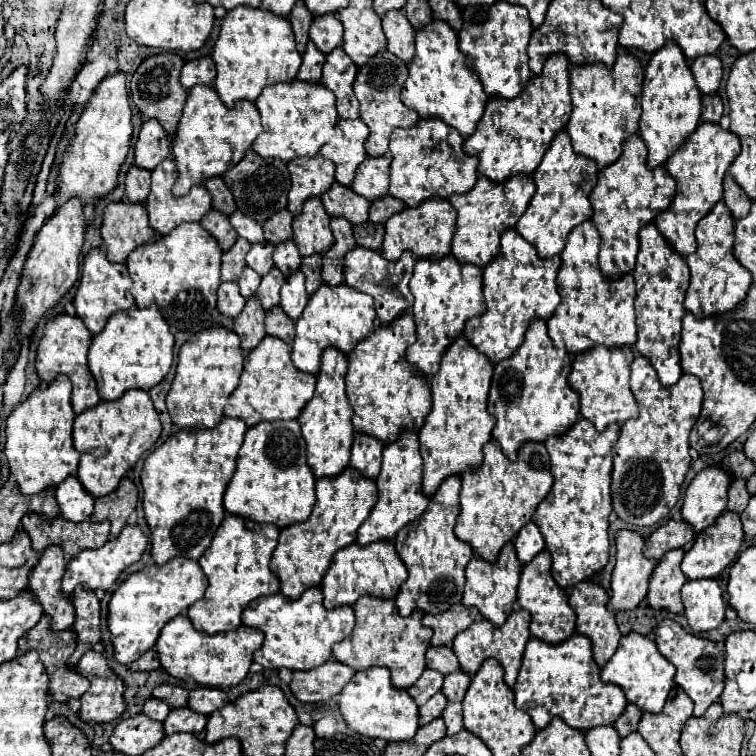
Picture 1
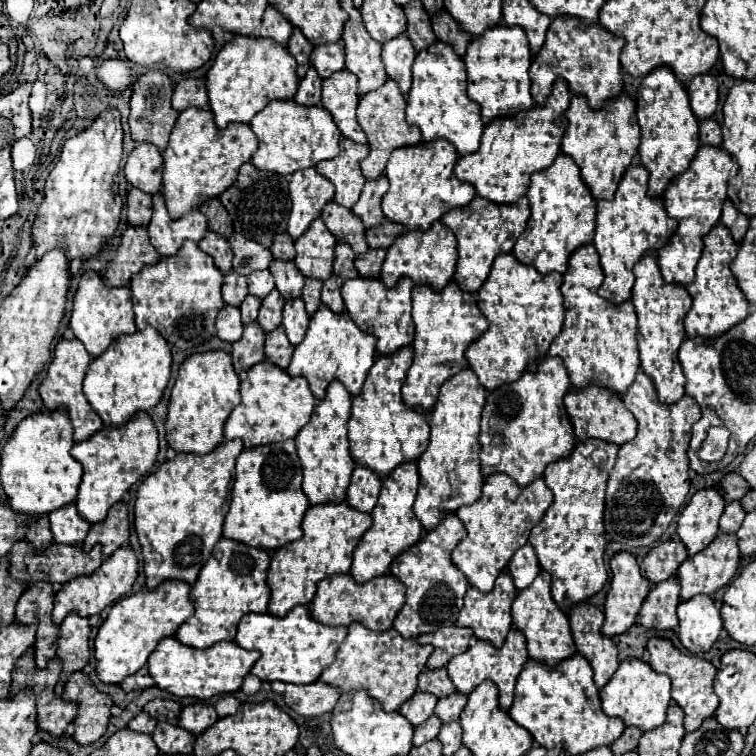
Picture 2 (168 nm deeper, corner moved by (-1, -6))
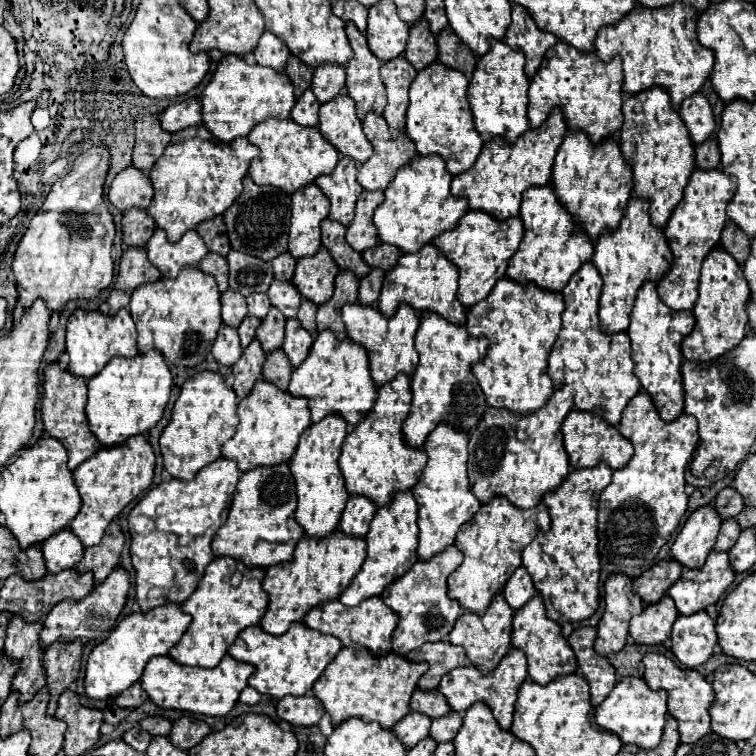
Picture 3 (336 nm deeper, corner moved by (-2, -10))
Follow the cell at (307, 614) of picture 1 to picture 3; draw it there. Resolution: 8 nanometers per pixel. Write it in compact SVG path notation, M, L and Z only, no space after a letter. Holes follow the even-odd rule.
M295 623L289 627L285 635L271 635L263 631L259 625L251 625L243 629L235 643L229 647L229 655L255 665L255 673L249 677L249 685L255 687L259 693L281 699L285 695L305 695L325 667L333 661L339 653L341 643L333 635L323 635L315 629L309 629L305 623Z

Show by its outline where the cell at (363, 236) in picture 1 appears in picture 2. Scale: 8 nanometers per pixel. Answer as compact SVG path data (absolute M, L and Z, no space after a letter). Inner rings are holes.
M368 249L366 255L356 259L358 273L362 277L366 277L366 279L378 277L380 269L382 269L382 263L384 263L384 257L386 257L386 251L382 251L382 249Z

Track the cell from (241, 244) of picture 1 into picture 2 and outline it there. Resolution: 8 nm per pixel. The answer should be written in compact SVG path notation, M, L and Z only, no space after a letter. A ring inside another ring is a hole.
M230 271L224 277L224 285L222 285L222 297L226 305L234 305L240 307L240 303L244 301L244 297L248 295L248 283L246 277L242 275L234 275L234 271Z

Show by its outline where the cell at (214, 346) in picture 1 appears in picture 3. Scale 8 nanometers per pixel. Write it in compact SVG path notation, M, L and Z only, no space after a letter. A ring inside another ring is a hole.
M199 371L181 385L179 399L173 405L171 421L159 439L163 465L177 479L193 479L195 473L221 457L221 445L237 427L237 395L221 373Z

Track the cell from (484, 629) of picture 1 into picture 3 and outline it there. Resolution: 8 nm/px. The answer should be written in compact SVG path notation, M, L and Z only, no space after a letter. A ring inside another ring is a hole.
M511 649L503 659L501 663L489 671L487 675L483 675L479 669L475 669L475 665L467 665L467 667L459 667L455 671L449 671L441 683L439 683L439 691L447 697L447 703L453 711L467 711L473 703L477 701L483 701L491 707L495 719L499 721L499 725L503 729L509 729L511 727L511 721L513 721L513 705L515 705L515 699L517 699L517 691L519 691L519 685L527 679L527 657L523 655L523 651L519 649Z

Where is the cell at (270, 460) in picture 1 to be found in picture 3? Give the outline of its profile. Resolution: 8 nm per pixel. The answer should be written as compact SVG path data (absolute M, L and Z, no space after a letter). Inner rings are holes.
M277 463L271 467L255 467L255 471L243 473L237 483L235 495L233 495L229 519L213 539L215 555L219 555L219 557L231 555L235 559L241 559L249 567L263 567L263 569L277 565L281 561L289 561L295 551L297 541L305 533L303 527L295 521L295 507L297 507L297 491L295 491L295 479L289 471L289 463Z

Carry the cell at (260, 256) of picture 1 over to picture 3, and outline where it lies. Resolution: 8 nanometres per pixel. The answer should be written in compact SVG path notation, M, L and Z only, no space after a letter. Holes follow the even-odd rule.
M259 293L259 295L249 295L247 297L247 305L249 305L249 313L251 315L257 315L259 319L263 319L271 307L269 299L265 293Z

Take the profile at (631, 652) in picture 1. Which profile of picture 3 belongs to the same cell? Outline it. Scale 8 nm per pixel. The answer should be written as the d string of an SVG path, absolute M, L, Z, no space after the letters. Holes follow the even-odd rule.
M641 677L621 679L607 699L595 707L595 721L599 727L617 733L623 743L635 743L641 749L653 749L661 741L661 731L667 721L667 693L651 691Z

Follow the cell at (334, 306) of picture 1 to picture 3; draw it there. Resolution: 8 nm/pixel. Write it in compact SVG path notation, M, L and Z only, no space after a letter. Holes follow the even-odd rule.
M333 331L317 333L307 359L293 371L289 393L311 399L309 409L315 423L331 413L339 413L349 425L357 425L377 399L377 387L371 379L367 351L363 351L363 347L355 345L351 339L339 341Z

